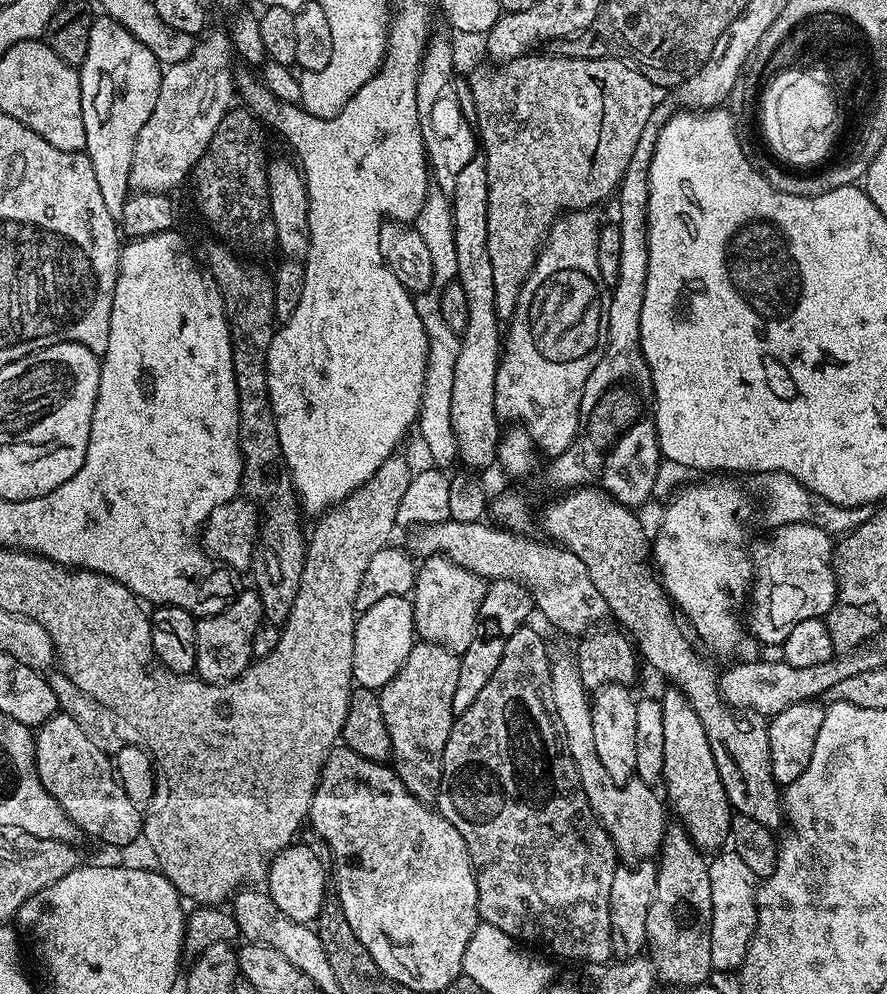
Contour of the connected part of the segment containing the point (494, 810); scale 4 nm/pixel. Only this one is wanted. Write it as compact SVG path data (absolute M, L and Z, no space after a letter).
M531 626L514 630L506 642L506 650L502 650L502 662L498 662L498 670L486 682L486 687L479 692L478 698L470 710L459 713L452 721L450 738L444 751L444 765L440 775L440 792L434 797L435 807L441 816L468 844L468 855L473 868L476 869L476 889L478 890L478 906L480 920L490 926L498 926L498 930L507 936L513 936L518 942L537 940L572 960L585 960L588 964L604 966L613 959L612 923L610 922L610 886L614 883L614 870L618 867L618 853L607 830L600 825L600 819L594 814L590 802L586 798L586 790L582 790L582 782L578 782L578 770L574 766L574 758L570 758L564 737L556 723L554 710L554 694L550 678L550 662L548 654L550 644L540 637L540 632Z

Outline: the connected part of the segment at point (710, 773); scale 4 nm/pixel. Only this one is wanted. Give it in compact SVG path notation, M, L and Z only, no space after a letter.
M673 686L665 687L659 702L662 706L666 754L662 780L665 785L668 783L667 803L671 811L672 808L676 811L675 819L684 825L688 837L696 843L696 847L708 854L715 853L729 843L734 809L728 803L726 790L720 781L718 766L714 762L714 754L702 726L702 718L694 714L694 706L690 706L683 693Z

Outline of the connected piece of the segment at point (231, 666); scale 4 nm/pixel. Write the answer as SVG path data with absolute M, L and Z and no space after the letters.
M254 590L241 591L231 604L218 614L205 616L196 621L196 667L195 675L208 684L225 684L241 676L254 659L252 643L256 631L264 620L264 607L260 595Z

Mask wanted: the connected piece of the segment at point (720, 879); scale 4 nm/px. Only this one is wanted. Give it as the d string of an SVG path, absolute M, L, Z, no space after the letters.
M735 850L717 853L709 861L708 873L712 906L712 969L720 972L737 971L744 962L749 942L756 931L756 877Z

